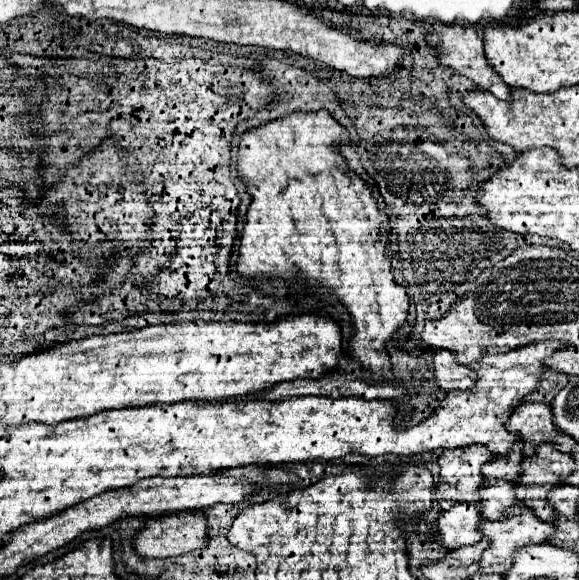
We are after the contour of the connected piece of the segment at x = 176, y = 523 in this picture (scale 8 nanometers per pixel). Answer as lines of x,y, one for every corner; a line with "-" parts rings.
182,510
182,512
170,512
164,514
162,518
154,518
146,524
146,528
136,534
134,538
134,548
138,550
140,556
146,558
166,558
166,556
180,556
196,548
206,546
206,522
204,516
198,510

